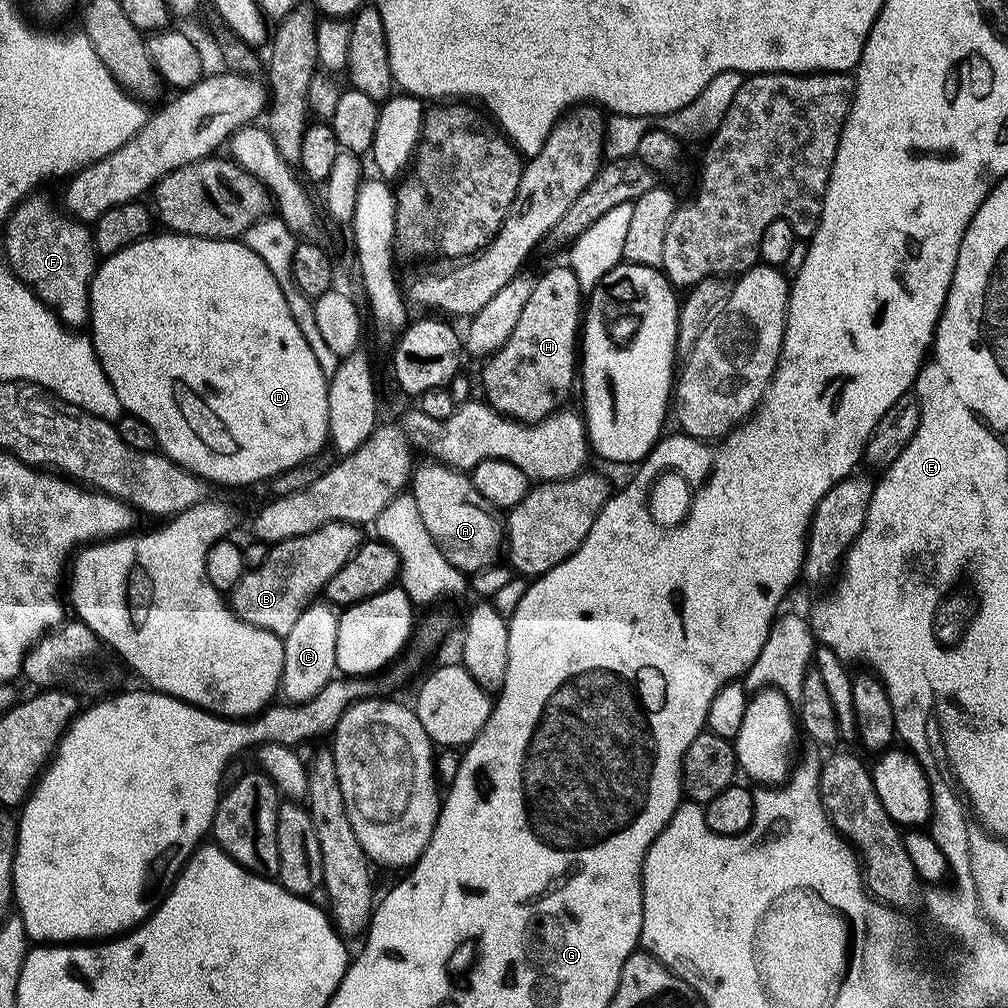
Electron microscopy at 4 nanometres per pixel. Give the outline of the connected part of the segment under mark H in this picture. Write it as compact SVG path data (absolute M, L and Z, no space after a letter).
M568 266L552 268L544 277L541 275L534 286L534 294L530 294L530 302L526 302L522 309L518 326L514 326L514 334L510 334L504 345L483 361L487 403L504 416L523 420L526 424L544 420L557 411L567 401L564 399L572 388L572 379L578 376L578 349L582 344L582 313L585 308L585 293L580 291L578 280Z

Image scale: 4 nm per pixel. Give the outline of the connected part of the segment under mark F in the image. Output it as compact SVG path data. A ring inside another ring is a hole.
M33 194L23 200L8 217L7 224L3 225L4 248L3 256L8 259L12 271L22 283L27 284L35 292L36 297L47 308L51 308L60 319L61 324L72 330L80 330L88 324L88 291L92 285L92 275L98 267L96 248L92 245L91 231L83 223L72 216L52 209L48 200L43 200L40 194Z

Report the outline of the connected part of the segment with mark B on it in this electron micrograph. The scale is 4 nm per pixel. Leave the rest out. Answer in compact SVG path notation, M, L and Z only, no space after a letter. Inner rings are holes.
M332 522L318 526L318 530L310 530L310 534L302 534L294 538L279 540L277 544L271 545L266 554L266 562L262 566L250 568L245 571L243 578L232 587L230 593L230 607L238 618L258 626L262 630L270 630L270 634L278 637L286 637L290 634L290 629L294 627L294 622L302 616L309 604L317 599L316 596L327 589L330 578L346 566L346 562L352 560L352 555L360 549L362 537L361 529L355 524L346 522Z

